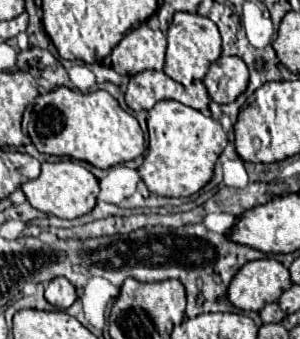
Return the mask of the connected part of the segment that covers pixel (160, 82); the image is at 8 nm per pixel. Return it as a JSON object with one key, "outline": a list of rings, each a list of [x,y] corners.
{"outline":[[[142,71],[134,77],[130,77],[130,83],[125,92],[126,105],[138,113],[138,111],[150,111],[158,101],[171,99],[203,111],[209,108],[210,97],[207,91],[207,105],[196,103],[200,101],[199,87],[204,86],[200,80],[193,82],[193,85],[194,83],[200,83],[200,86],[197,85],[195,89],[190,87],[189,96],[193,97],[190,101],[184,87],[180,83],[176,83],[174,79],[170,79],[164,71]]]}

